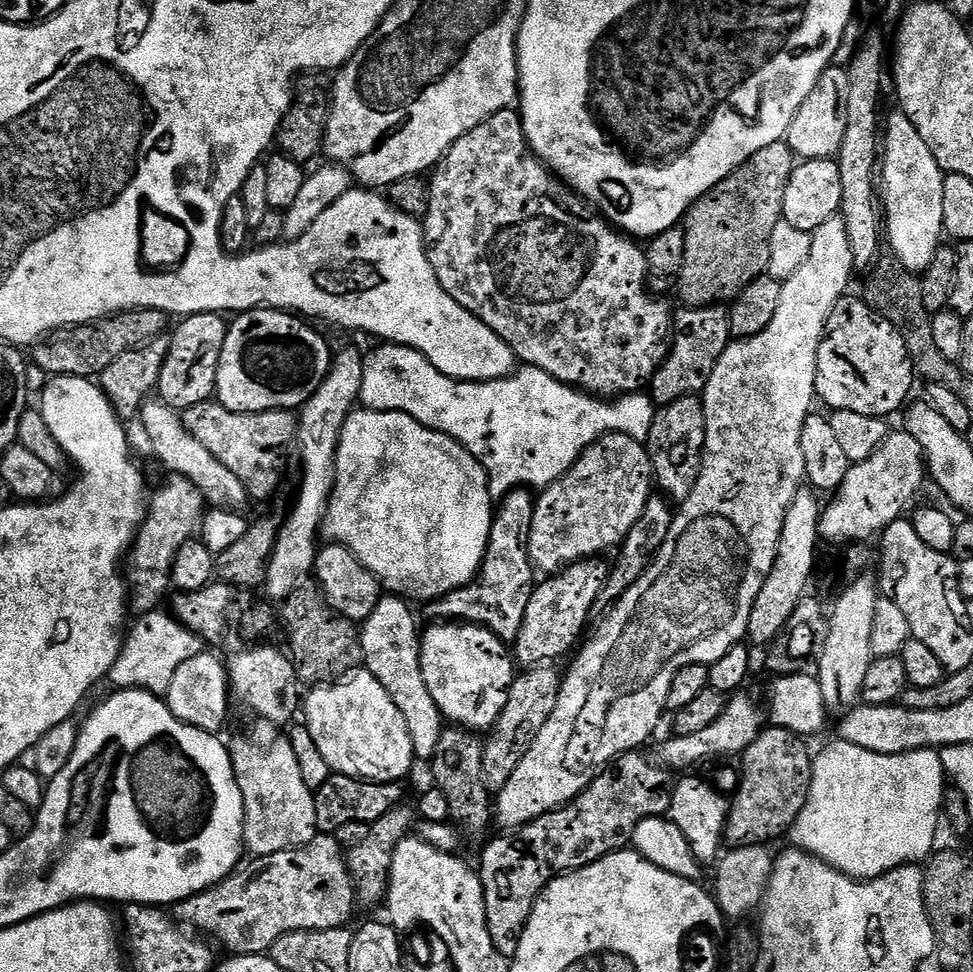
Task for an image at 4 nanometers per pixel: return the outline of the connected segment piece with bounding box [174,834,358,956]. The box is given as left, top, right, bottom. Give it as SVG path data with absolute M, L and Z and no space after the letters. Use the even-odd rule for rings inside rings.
M317 834L303 848L291 848L249 861L249 864L247 861L222 882L181 900L174 912L175 919L193 933L211 938L232 956L263 956L271 953L278 938L298 930L330 930L351 925L352 915L358 909L356 883L352 881L352 871L348 869L345 849L341 848L335 835Z

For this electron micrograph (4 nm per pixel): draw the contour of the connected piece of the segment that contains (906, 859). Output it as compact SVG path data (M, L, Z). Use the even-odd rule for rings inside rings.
M839 738L833 740L833 744L828 744L820 753L818 751L815 753L812 762L810 794L806 798L806 806L802 806L802 814L798 814L798 818L792 823L790 829L791 843L803 852L809 852L811 856L817 856L819 860L826 861L830 867L846 873L853 880L873 880L876 876L885 876L890 870L900 868L903 864L919 865L921 862L927 861L937 847L937 845L935 846L936 831L939 830L940 824L942 828L946 777L939 751L931 748L919 748L913 752L903 752L902 754L874 754L874 750L862 750L862 746L854 746L845 740Z

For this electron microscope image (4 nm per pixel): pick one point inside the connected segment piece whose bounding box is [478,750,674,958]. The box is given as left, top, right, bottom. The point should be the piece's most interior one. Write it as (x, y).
(514, 869)

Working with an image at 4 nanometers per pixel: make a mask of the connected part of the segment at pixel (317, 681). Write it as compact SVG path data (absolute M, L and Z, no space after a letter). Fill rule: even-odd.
M309 582L294 590L294 594L283 601L282 608L282 624L288 627L288 632L292 635L290 655L296 665L296 673L305 685L319 686L325 682L339 681L363 665L360 628L335 612L315 583Z

